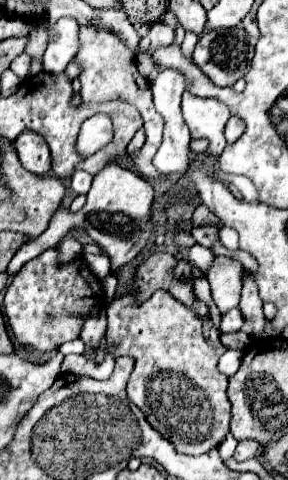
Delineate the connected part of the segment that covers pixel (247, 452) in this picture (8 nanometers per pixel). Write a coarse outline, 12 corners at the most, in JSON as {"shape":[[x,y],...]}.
{"shape":[[241,441],[235,459],[245,461],[259,453],[259,443]]}

